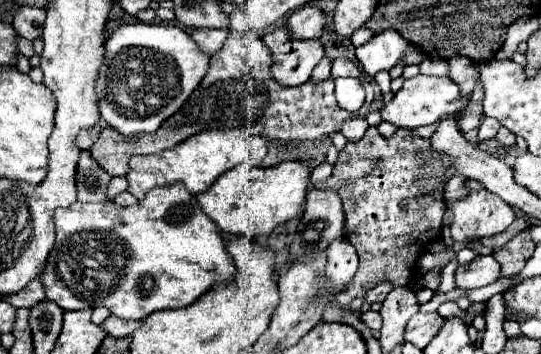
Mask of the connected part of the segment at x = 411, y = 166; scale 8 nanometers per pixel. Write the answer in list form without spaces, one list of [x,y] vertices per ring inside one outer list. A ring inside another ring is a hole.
[[[369,127],[361,141],[347,143],[333,165],[333,175],[327,181],[315,183],[317,189],[331,189],[343,201],[345,213],[345,239],[357,249],[359,271],[345,291],[337,293],[337,303],[347,307],[355,297],[363,297],[367,289],[379,283],[409,285],[417,275],[417,261],[427,253],[429,245],[439,239],[443,229],[443,187],[453,177],[451,159],[447,155],[435,155],[427,139],[413,137],[409,129],[397,129],[395,135],[383,137],[377,129]]]

